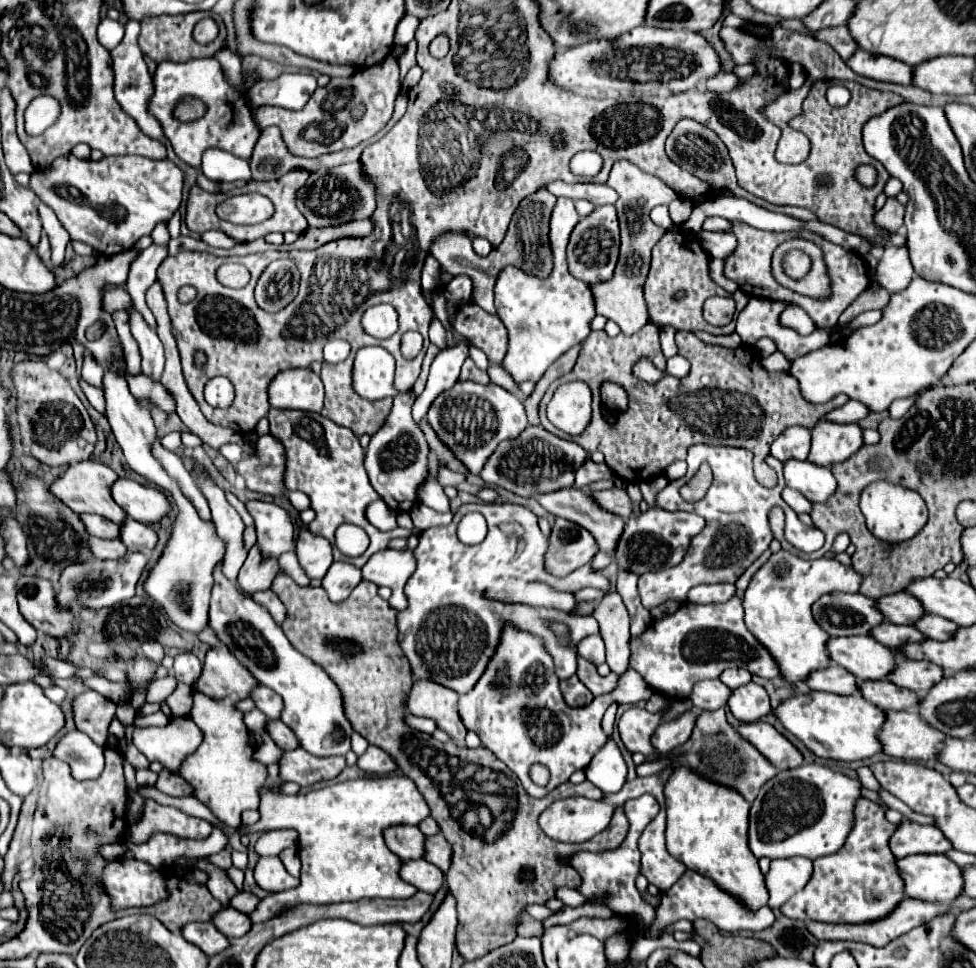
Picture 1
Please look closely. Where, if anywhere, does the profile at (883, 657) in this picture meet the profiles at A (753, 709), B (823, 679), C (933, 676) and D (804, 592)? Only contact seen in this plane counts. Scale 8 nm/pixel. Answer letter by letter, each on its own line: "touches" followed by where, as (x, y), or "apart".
A: apart
B: touches (846, 670)
C: touches (895, 666)
D: touches (827, 649)

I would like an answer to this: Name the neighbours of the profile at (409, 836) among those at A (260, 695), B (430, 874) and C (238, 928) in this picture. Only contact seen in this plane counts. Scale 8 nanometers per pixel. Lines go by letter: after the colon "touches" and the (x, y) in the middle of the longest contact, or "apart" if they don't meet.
A: apart
B: touches (413, 859)
C: apart

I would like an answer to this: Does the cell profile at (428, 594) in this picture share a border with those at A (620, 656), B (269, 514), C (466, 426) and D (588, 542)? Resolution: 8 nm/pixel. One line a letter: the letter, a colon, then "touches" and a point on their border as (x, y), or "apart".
A: touches (597, 623)
B: apart
C: apart
D: touches (550, 571)

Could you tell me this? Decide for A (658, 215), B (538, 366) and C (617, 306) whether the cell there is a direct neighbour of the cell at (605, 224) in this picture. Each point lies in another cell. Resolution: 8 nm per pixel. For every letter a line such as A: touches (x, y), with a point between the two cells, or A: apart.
A: apart
B: touches (566, 259)
C: touches (619, 248)

